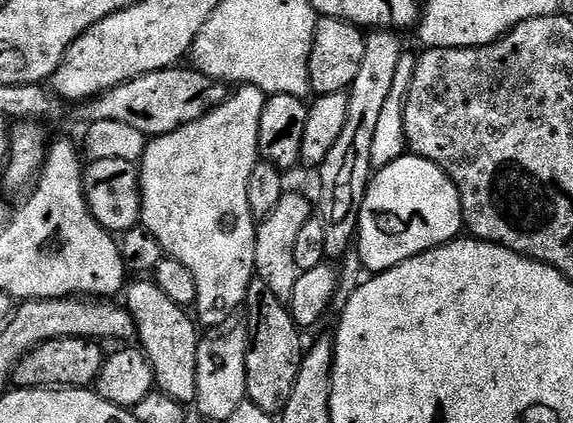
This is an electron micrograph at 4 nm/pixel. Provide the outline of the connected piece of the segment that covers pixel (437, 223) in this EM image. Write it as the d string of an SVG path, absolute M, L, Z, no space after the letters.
M402 156L391 164L380 167L370 177L369 187L361 205L361 215L357 221L355 254L357 250L362 264L369 269L369 272L382 274L384 270L403 264L403 260L411 260L411 256L419 256L437 246L445 246L454 241L462 230L461 201L451 179L427 160L416 156Z

